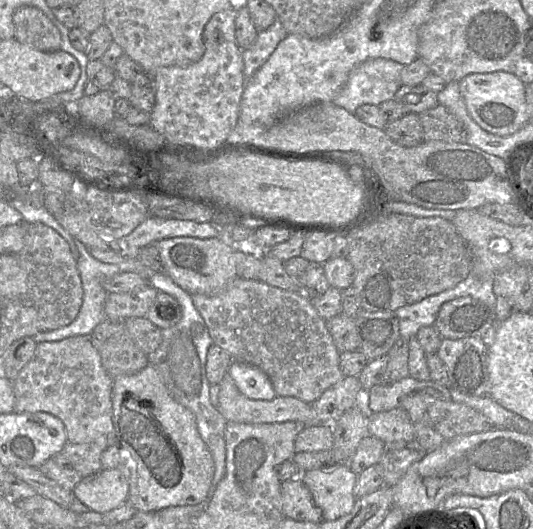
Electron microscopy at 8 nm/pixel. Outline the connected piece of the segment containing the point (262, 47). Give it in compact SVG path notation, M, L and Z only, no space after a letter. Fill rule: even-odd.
M277 18L269 28L258 33L255 43L250 48L242 50L245 84L246 80L251 78L268 60L287 34L281 21Z

